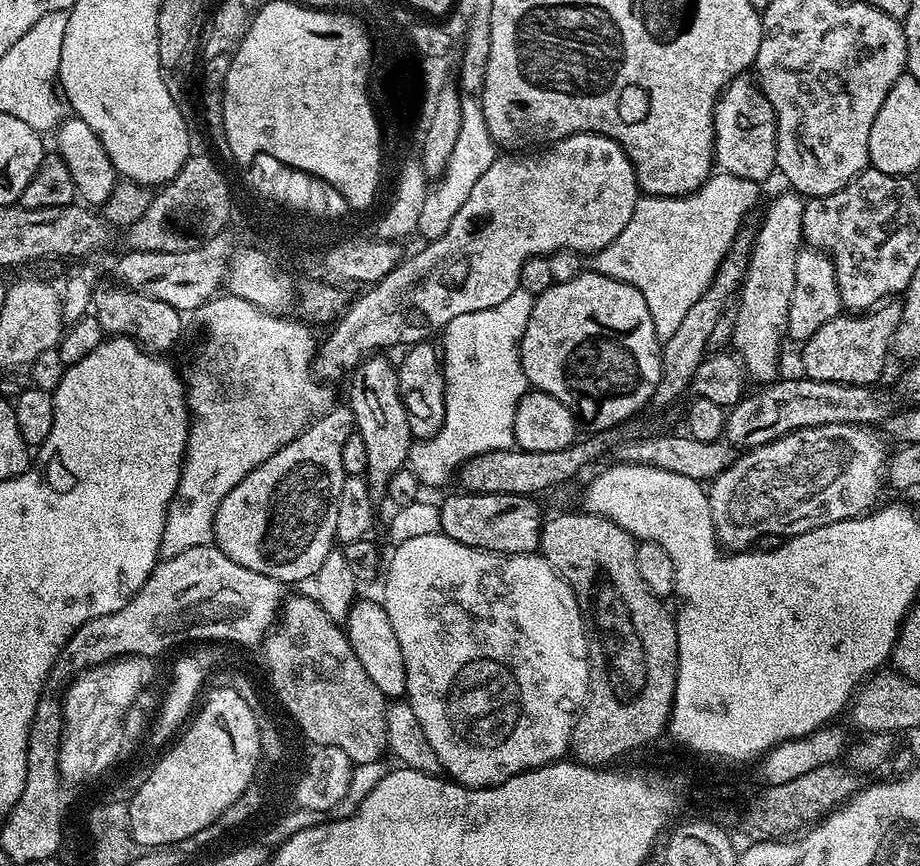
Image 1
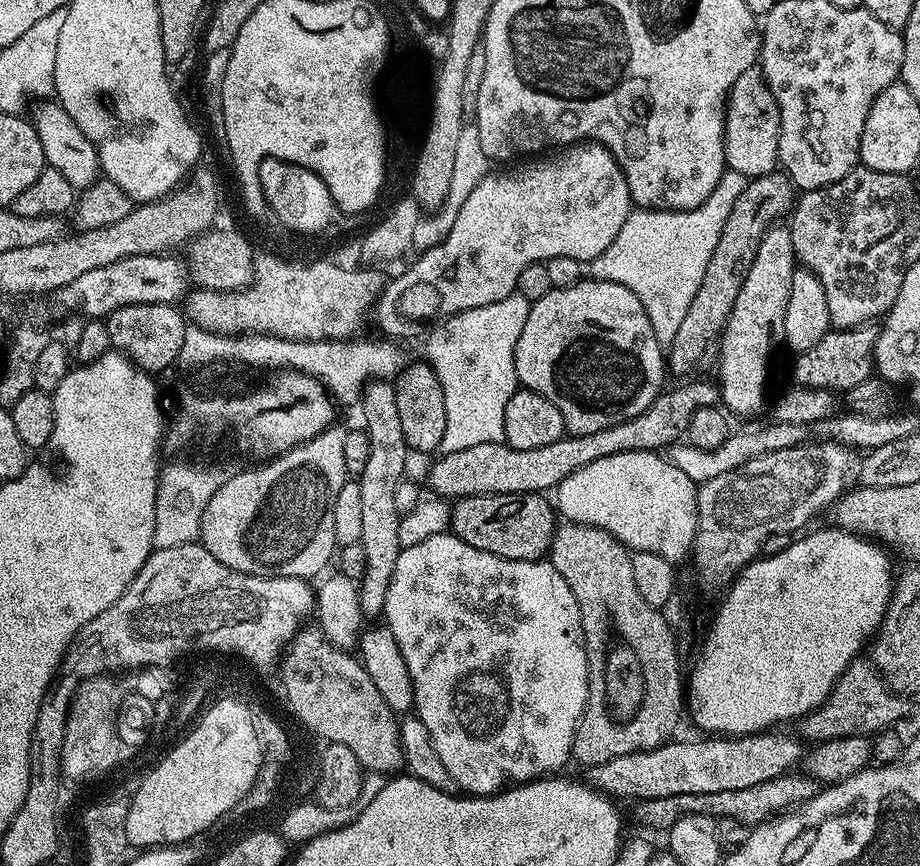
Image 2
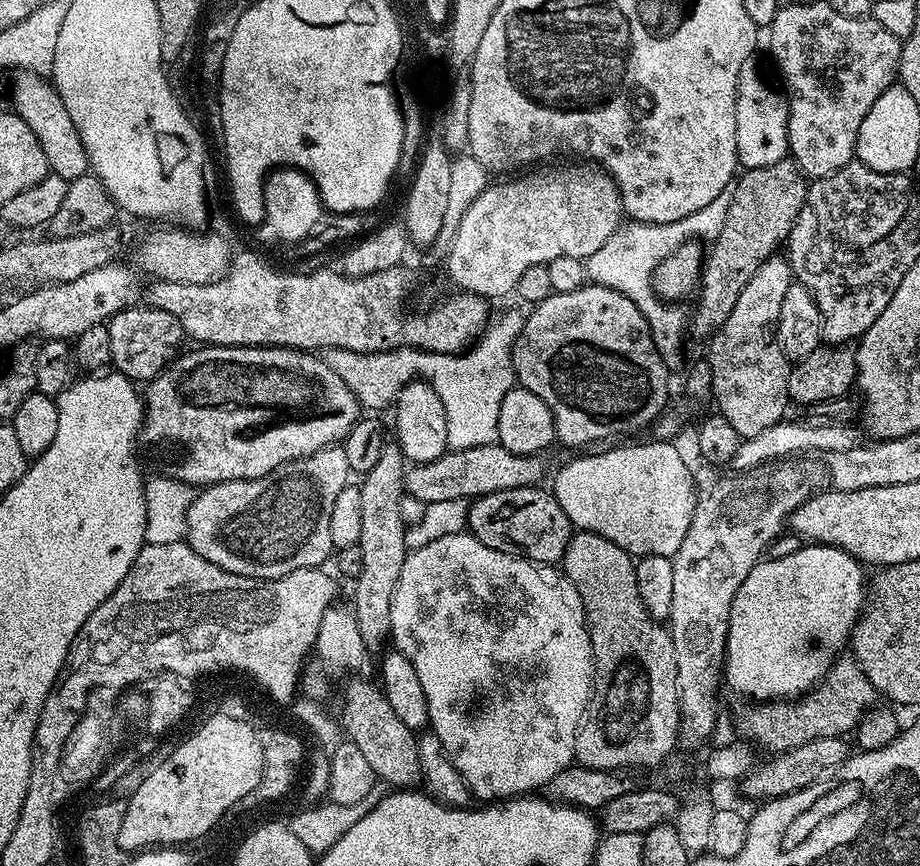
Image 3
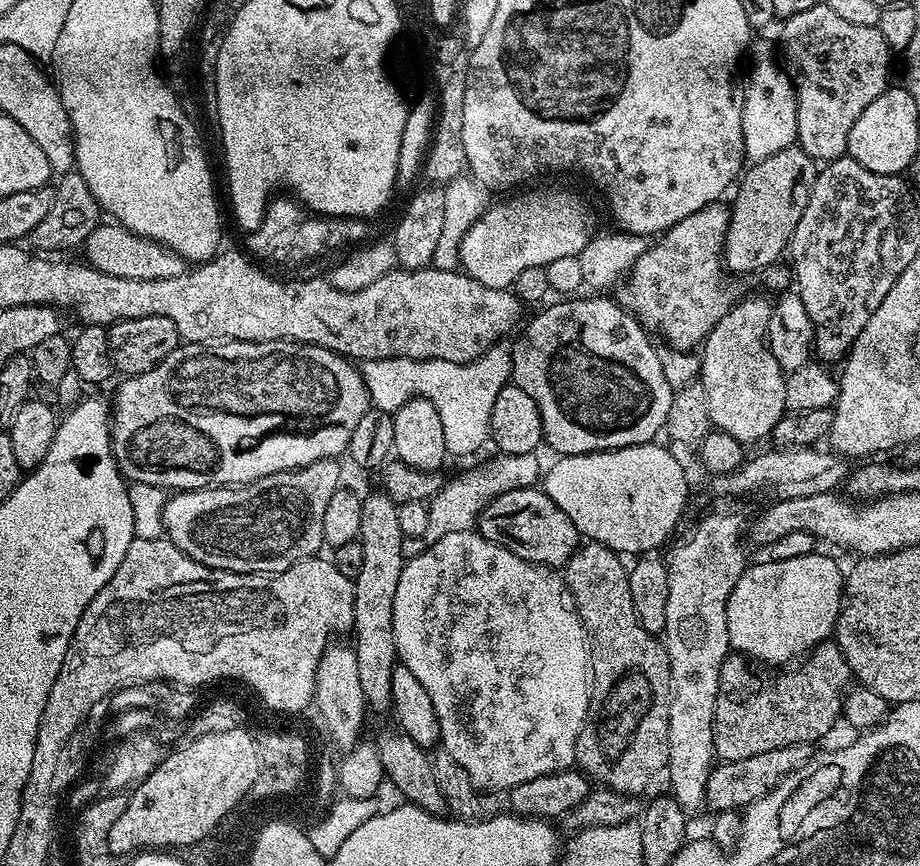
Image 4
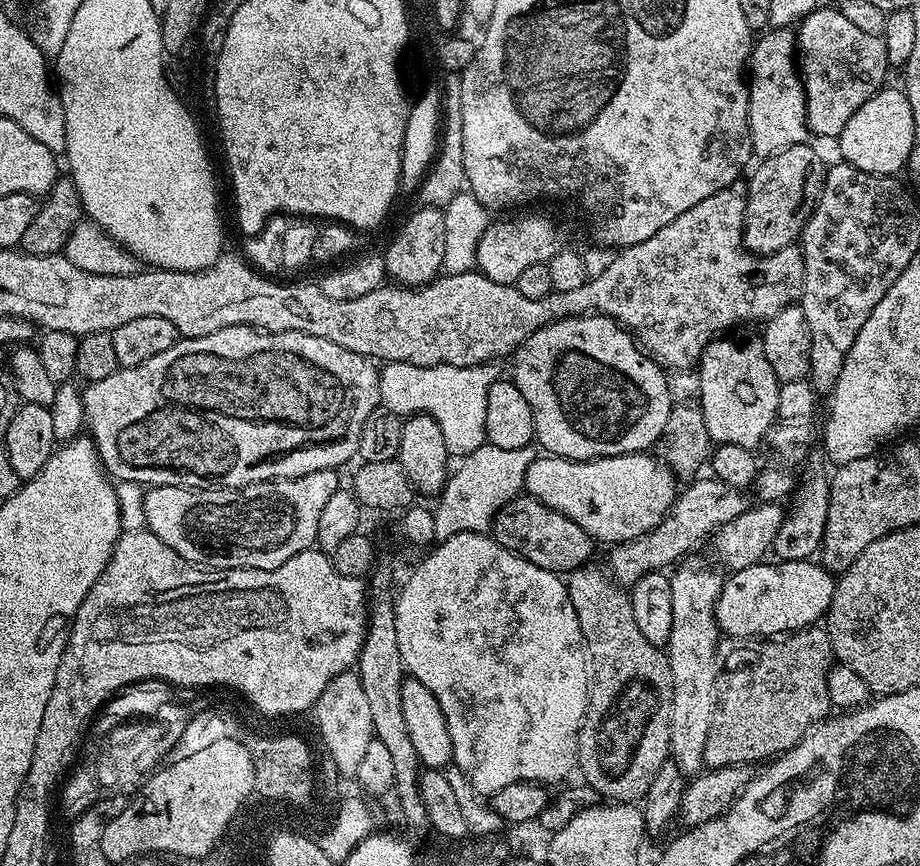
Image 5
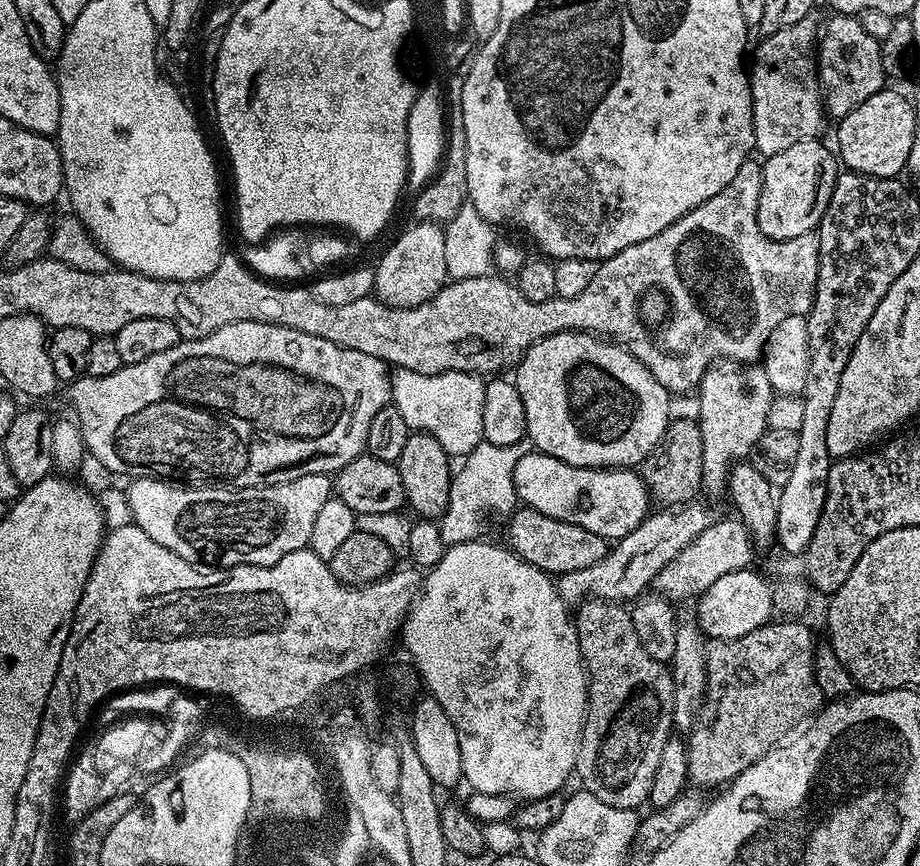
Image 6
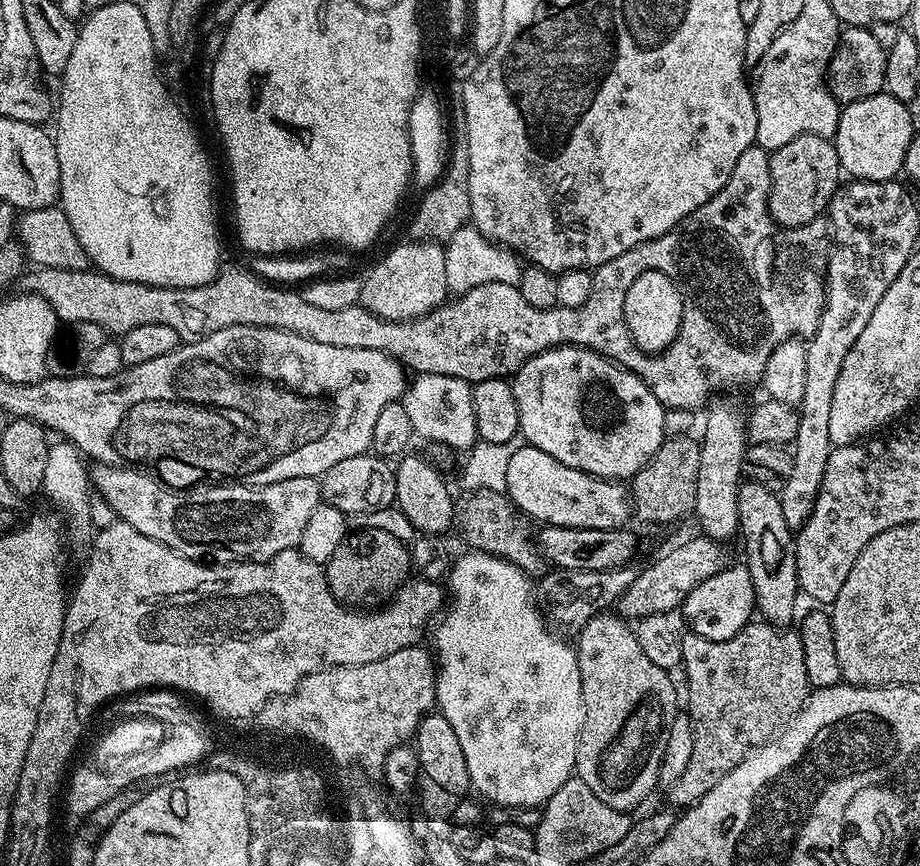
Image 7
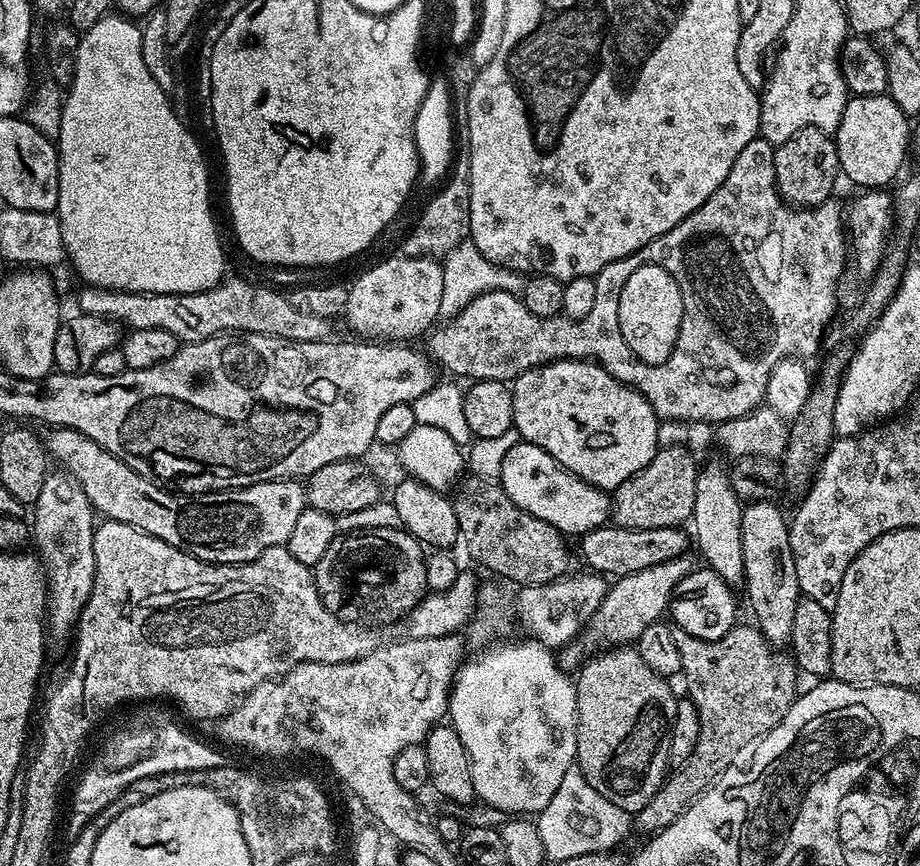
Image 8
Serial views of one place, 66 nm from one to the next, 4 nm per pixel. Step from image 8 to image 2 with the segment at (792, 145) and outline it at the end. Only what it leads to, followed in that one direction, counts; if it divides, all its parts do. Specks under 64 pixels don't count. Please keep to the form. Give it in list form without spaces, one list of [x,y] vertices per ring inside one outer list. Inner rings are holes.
[[[780,170],[749,179],[742,194],[738,194],[738,202],[734,202],[734,210],[730,210],[730,218],[726,218],[726,226],[722,228],[722,238],[718,238],[718,246],[714,246],[710,262],[706,262],[702,286],[698,286],[694,302],[690,302],[686,309],[686,315],[674,334],[674,342],[666,345],[666,368],[671,375],[673,372],[676,376],[687,377],[687,372],[695,369],[698,358],[702,358],[706,346],[710,346],[723,332],[734,298],[738,298],[738,290],[742,290],[742,282],[746,282],[746,274],[750,274],[750,266],[754,266],[754,254],[758,254],[762,238],[777,222],[783,221],[793,207],[794,185]]]

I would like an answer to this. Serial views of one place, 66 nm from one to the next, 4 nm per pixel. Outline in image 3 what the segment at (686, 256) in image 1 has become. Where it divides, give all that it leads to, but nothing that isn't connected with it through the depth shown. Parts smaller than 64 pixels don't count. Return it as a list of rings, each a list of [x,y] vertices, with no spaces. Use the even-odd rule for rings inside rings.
[[[723,195],[714,198],[714,202],[710,202],[710,206],[706,206],[702,210],[698,210],[694,214],[682,218],[678,222],[643,224],[640,220],[634,220],[621,223],[616,232],[610,234],[610,238],[606,238],[605,244],[599,247],[598,250],[594,250],[594,254],[590,254],[588,259],[584,261],[584,268],[588,272],[588,279],[591,283],[601,284],[602,286],[613,288],[622,294],[626,294],[626,298],[630,298],[630,302],[634,302],[634,306],[638,306],[638,310],[642,310],[642,314],[647,318],[648,325],[652,331],[654,346],[669,369],[675,370],[680,364],[680,339],[683,338],[684,332],[686,336],[686,316],[685,313],[683,316],[683,314],[676,309],[679,307],[677,307],[675,303],[661,300],[660,297],[652,291],[652,272],[671,252],[678,250],[680,244],[691,241],[693,238],[700,238],[696,236],[705,236],[705,241],[708,242],[715,240],[718,230],[722,230],[722,222],[726,218],[727,209],[728,196]]]

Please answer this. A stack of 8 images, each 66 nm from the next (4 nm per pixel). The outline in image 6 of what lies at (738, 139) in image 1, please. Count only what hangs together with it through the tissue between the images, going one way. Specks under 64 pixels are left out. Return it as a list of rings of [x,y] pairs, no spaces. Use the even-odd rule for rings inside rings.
[[[815,15],[807,16],[806,18],[802,18],[802,22],[798,22],[794,26],[790,26],[778,34],[764,36],[763,39],[761,39],[761,44],[756,48],[756,57],[754,57],[753,60],[751,57],[750,83],[752,85],[752,121],[754,122],[754,138],[756,139],[755,151],[757,153],[761,152],[761,157],[767,158],[769,156],[773,156],[774,154],[778,154],[778,150],[786,150],[786,146],[794,146],[794,142],[815,140],[821,135],[819,132],[824,128],[824,120],[826,121],[826,109],[820,90],[820,81],[815,71],[808,72],[808,67],[810,67],[811,64],[813,67],[814,53],[818,48],[818,24],[816,28],[816,19],[817,17]]]

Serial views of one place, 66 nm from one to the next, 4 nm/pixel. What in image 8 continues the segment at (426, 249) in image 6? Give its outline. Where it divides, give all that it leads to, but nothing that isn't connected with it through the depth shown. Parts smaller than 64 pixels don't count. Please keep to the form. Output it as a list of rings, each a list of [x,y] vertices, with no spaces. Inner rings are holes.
[[[396,254],[366,269],[350,284],[343,319],[350,320],[359,335],[371,334],[374,340],[410,342],[414,336],[423,337],[441,319],[443,269],[436,258]]]

